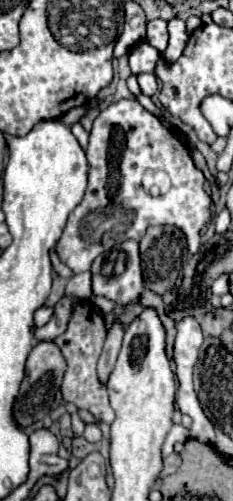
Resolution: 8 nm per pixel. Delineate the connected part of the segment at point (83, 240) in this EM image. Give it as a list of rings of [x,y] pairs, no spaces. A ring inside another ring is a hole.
[[[136,98],[112,102],[106,110],[98,114],[90,130],[90,144],[86,148],[88,158],[88,188],[82,202],[70,214],[66,228],[56,244],[58,258],[70,266],[74,272],[90,270],[96,256],[110,250],[112,246],[124,240],[140,240],[148,226],[170,224],[180,228],[186,234],[188,250],[192,254],[200,248],[200,230],[212,218],[210,214],[210,196],[204,190],[204,174],[194,166],[192,156],[184,144]],[[150,176],[150,184],[144,184],[144,178]]]

